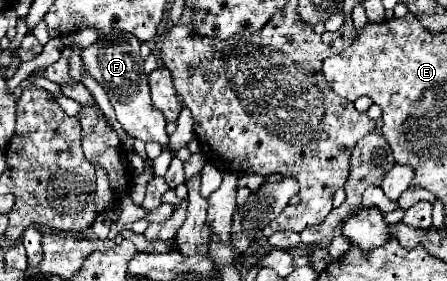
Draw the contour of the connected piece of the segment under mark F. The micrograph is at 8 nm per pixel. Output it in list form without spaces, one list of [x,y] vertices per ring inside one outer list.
[[[112,29],[112,33],[104,37],[104,43],[96,41],[94,45],[84,47],[80,51],[80,57],[82,57],[86,71],[108,93],[108,99],[116,111],[116,119],[122,125],[122,129],[130,137],[138,137],[144,143],[146,141],[158,141],[162,147],[168,147],[168,135],[164,131],[164,127],[166,127],[164,115],[152,105],[148,79],[142,73],[144,71],[144,59],[140,57],[140,41],[130,33]]]

